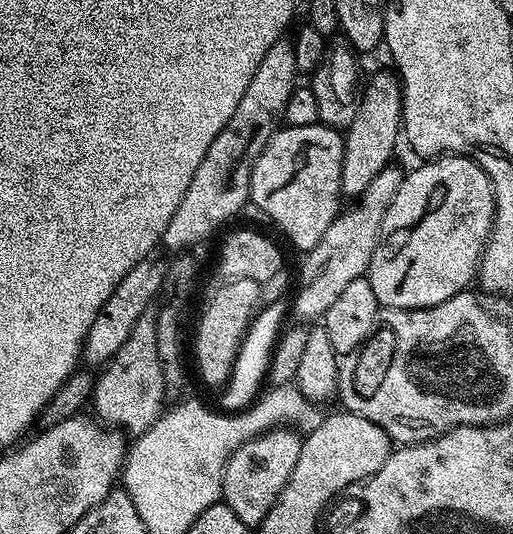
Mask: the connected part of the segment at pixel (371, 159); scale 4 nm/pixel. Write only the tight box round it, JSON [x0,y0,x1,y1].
[341,72,402,199]

